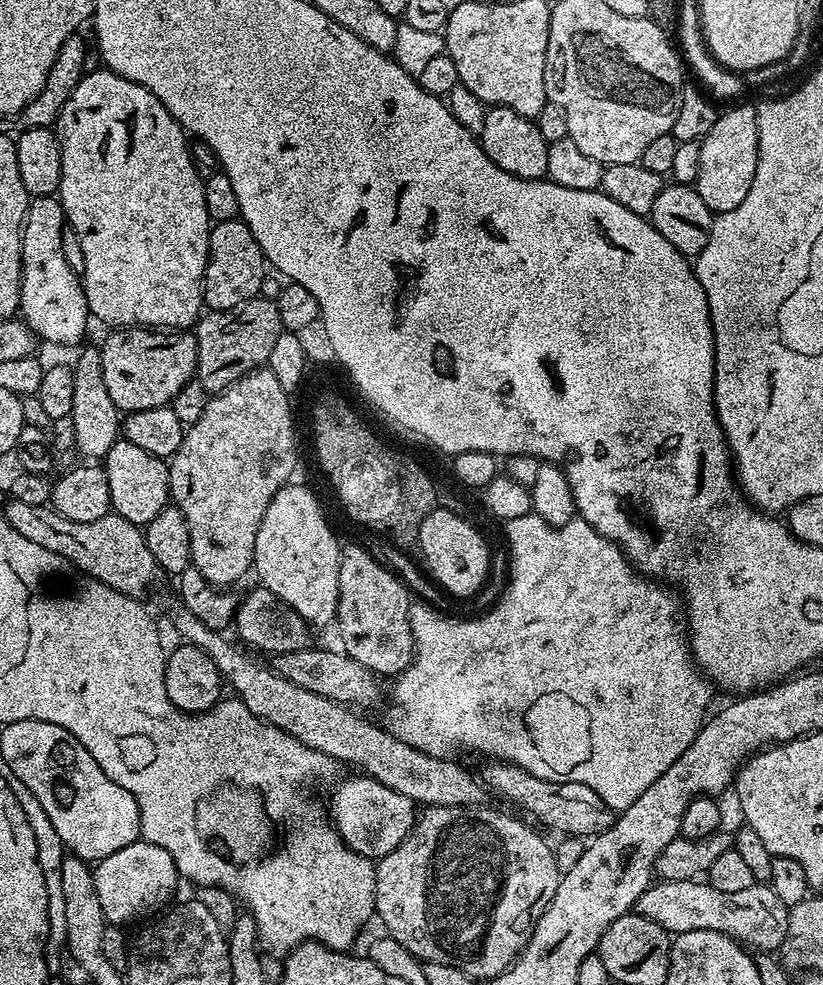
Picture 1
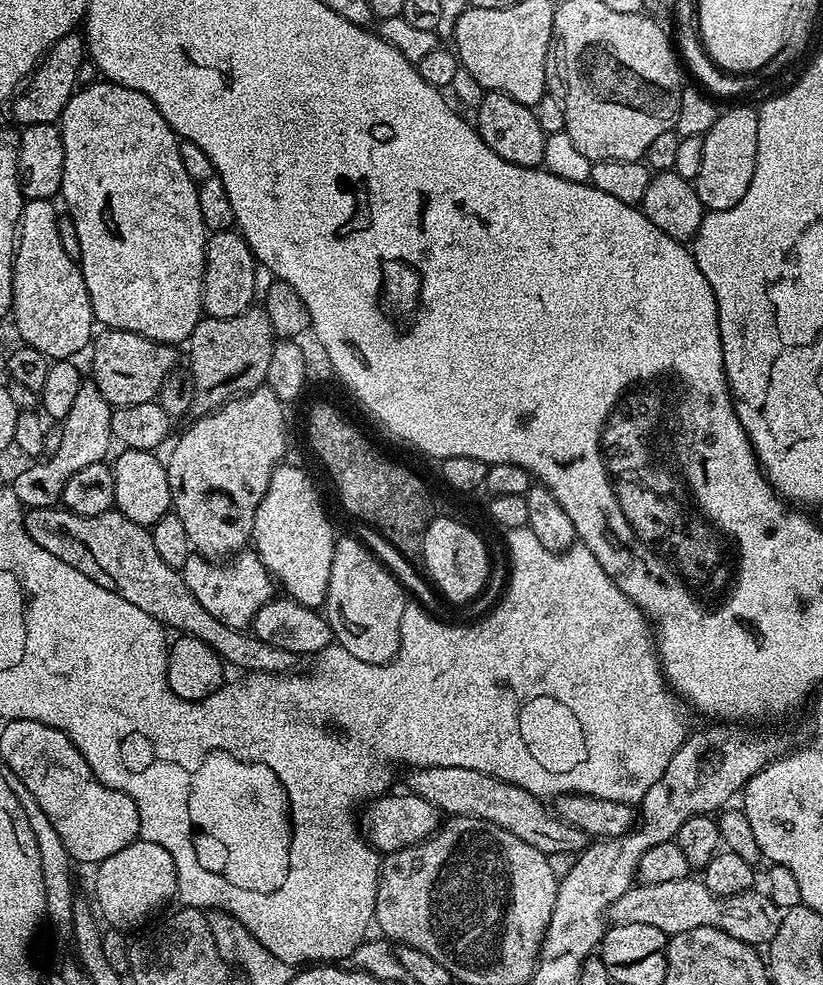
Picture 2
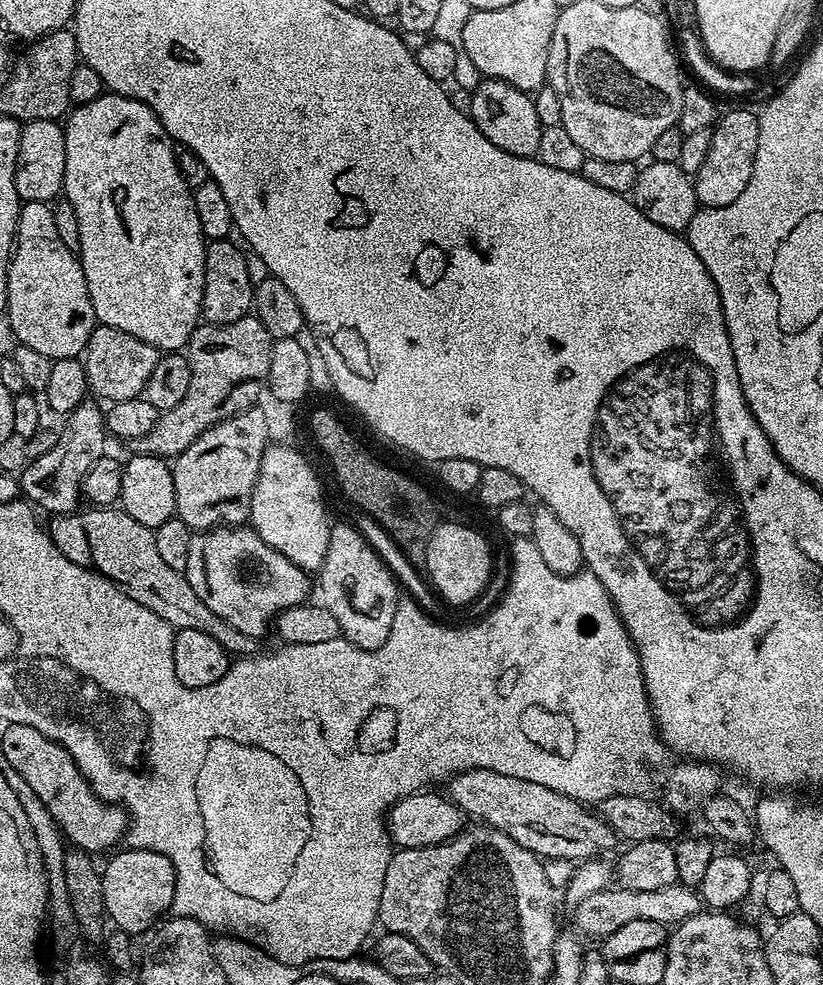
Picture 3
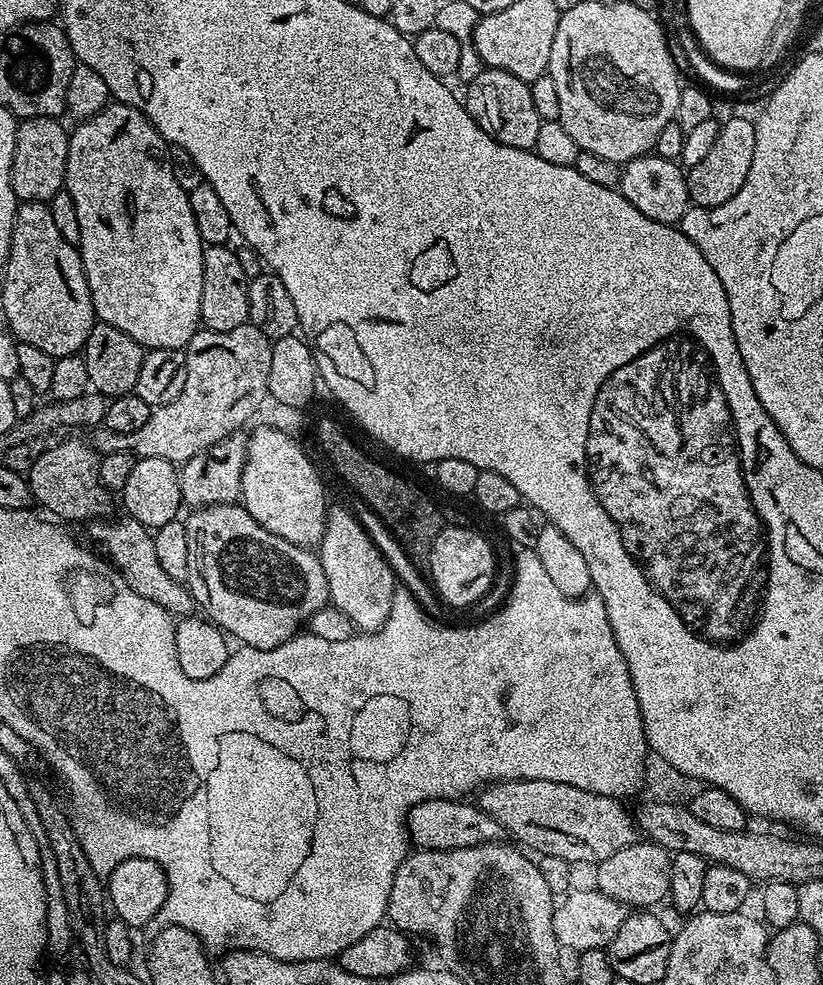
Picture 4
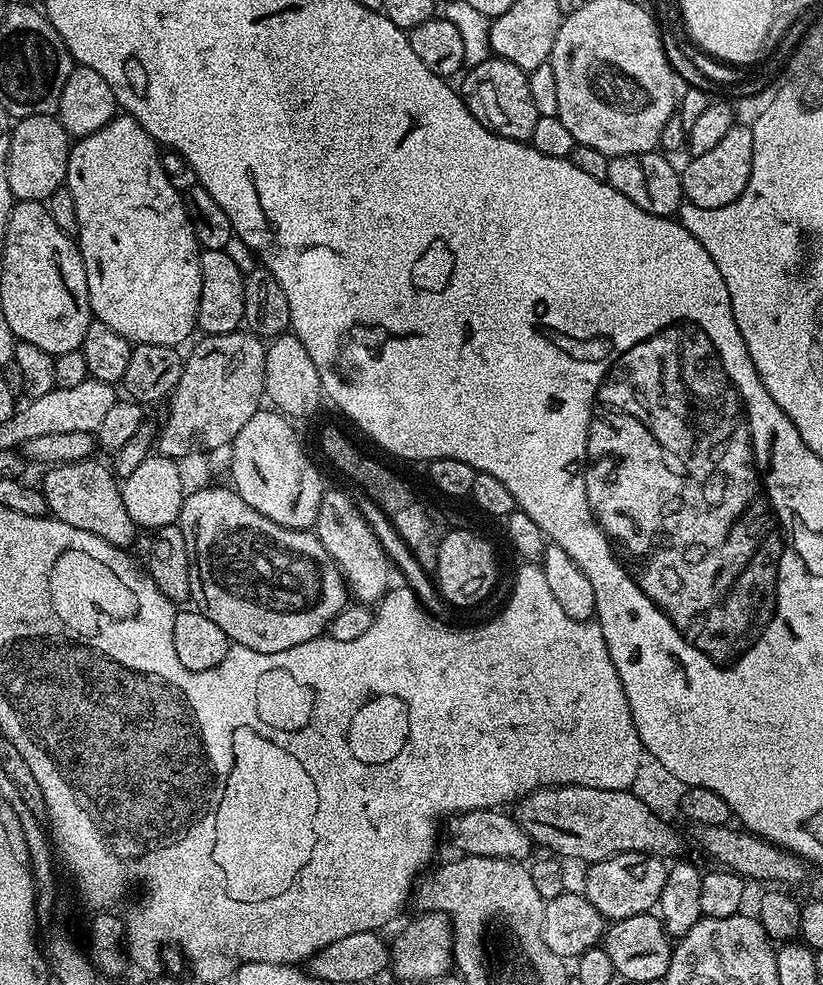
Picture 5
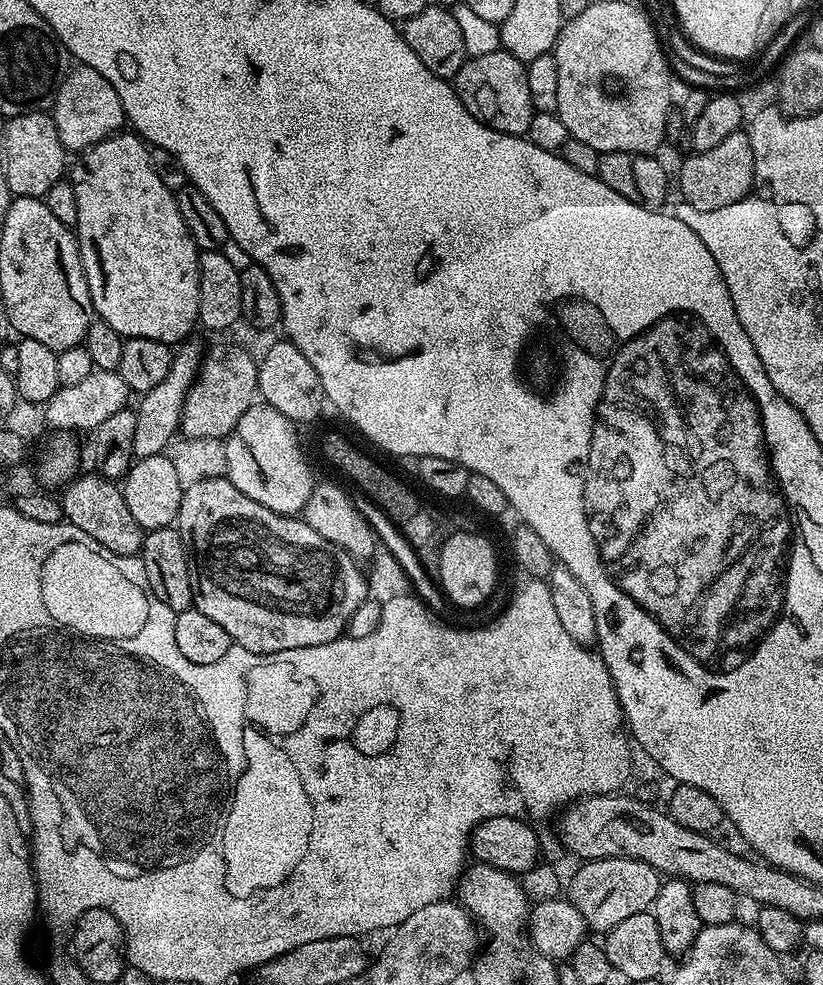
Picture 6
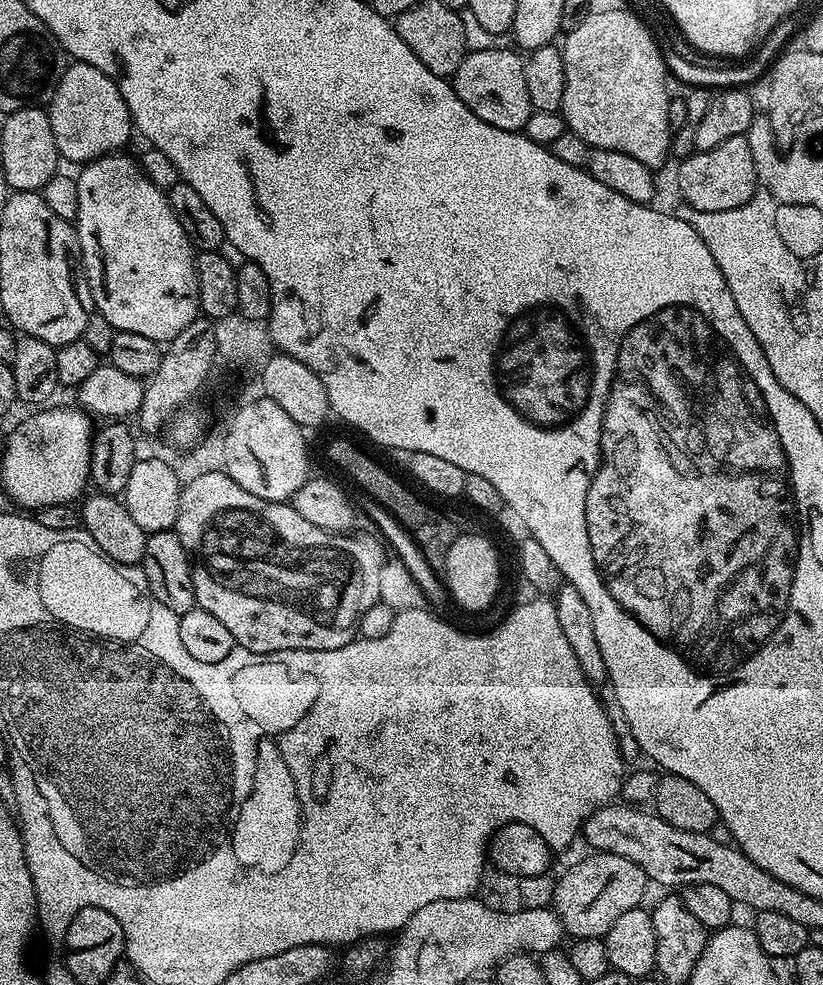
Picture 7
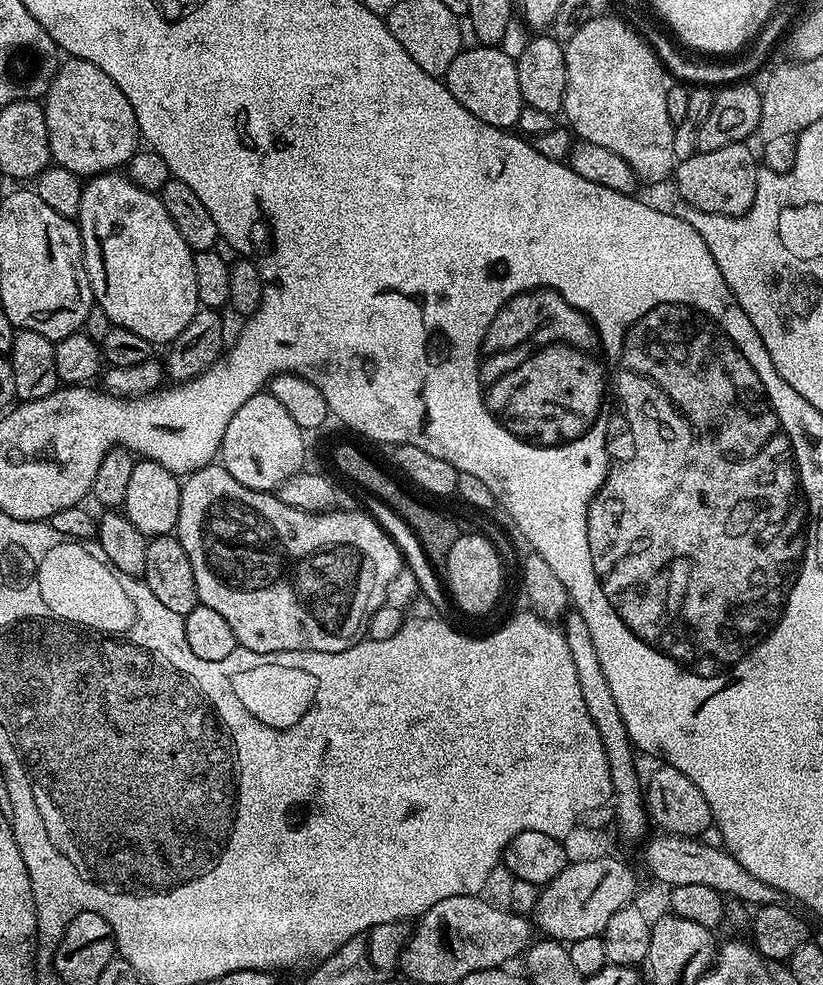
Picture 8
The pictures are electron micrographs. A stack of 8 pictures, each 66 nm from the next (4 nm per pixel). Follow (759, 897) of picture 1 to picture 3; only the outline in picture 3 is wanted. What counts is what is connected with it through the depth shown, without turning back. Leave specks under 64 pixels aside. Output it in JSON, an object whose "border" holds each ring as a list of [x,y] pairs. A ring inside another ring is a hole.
{"border":[[[677,882],[662,890],[626,890],[619,886],[609,886],[603,888],[601,892],[582,898],[575,908],[577,928],[575,931],[603,938],[614,934],[614,930],[626,926],[626,922],[649,920],[665,926],[675,926],[701,911],[702,901],[695,887]]]}

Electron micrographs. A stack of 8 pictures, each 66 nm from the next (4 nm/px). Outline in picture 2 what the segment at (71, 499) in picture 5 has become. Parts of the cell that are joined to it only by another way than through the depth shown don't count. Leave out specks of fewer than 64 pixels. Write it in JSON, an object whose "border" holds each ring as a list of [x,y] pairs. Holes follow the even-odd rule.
{"border":[[[86,382],[81,386],[72,403],[70,414],[66,414],[62,422],[62,446],[47,458],[33,462],[28,470],[10,481],[14,494],[25,509],[57,507],[61,503],[64,487],[72,477],[72,473],[82,470],[82,466],[99,464],[105,459],[104,455],[107,454],[108,447],[113,447],[114,444],[110,430],[112,409],[108,400],[102,398],[102,390],[98,390],[96,384]]]}

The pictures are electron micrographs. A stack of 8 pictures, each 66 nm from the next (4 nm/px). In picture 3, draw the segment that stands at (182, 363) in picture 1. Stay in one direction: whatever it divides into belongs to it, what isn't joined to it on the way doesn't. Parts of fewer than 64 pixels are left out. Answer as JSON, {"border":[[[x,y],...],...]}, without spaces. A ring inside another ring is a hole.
{"border":[[[100,324],[90,334],[90,342],[82,353],[91,395],[101,396],[96,398],[107,402],[137,399],[143,393],[154,366],[158,366],[161,355],[160,349],[134,338],[134,334],[126,334],[126,330],[114,330],[114,326]]]}

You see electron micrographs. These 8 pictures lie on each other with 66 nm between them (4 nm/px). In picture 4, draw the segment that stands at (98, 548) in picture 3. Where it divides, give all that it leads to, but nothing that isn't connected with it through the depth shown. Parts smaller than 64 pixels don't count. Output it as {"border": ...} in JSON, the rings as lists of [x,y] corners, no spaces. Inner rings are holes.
{"border":[[[112,519],[87,525],[89,534],[100,543],[99,551],[103,553],[108,563],[120,573],[121,578],[133,590],[142,594],[142,598],[150,598],[150,602],[158,602],[158,606],[162,606],[162,610],[166,610],[174,618],[193,615],[194,601],[191,592],[181,581],[170,578],[170,574],[166,574],[166,570],[162,570],[162,566],[158,563],[158,553],[154,551],[152,541],[153,533],[137,520]]]}

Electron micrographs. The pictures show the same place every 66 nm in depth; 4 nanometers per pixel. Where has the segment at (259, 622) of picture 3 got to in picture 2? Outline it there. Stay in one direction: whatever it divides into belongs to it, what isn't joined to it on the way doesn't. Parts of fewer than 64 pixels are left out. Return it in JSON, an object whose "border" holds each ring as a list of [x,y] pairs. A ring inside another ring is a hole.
{"border":[[[241,550],[227,562],[208,560],[204,556],[193,554],[188,557],[182,571],[186,586],[190,586],[190,594],[194,594],[194,598],[198,598],[198,602],[202,602],[202,606],[214,614],[214,618],[233,628],[247,629],[258,610],[262,610],[262,606],[266,606],[266,602],[274,596],[274,577],[252,550]]]}

